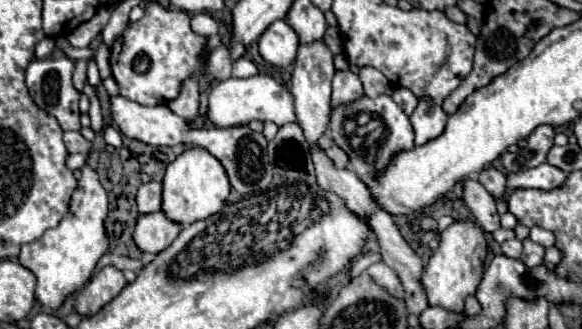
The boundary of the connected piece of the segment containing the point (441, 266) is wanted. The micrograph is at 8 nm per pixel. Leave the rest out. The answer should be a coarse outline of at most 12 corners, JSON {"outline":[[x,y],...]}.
{"outline":[[480,228],[440,234],[422,274],[428,304],[462,312],[484,272]]}

